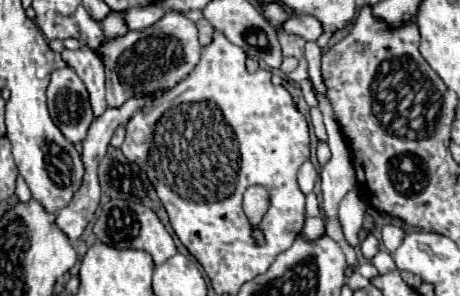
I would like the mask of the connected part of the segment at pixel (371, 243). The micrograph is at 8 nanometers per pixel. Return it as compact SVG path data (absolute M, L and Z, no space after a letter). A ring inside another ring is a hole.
M366 235L364 239L362 239L362 243L360 243L360 249L362 249L362 253L364 253L364 257L370 261L376 253L378 253L378 249L380 249L380 243L378 243L378 239L374 237L374 235Z

